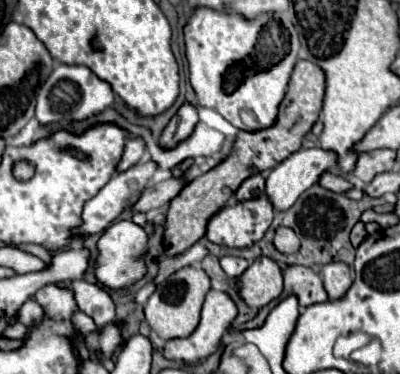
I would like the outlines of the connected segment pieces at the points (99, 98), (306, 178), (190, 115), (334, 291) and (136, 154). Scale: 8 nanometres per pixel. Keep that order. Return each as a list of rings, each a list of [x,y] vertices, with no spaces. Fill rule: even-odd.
[[[58,64],[38,92],[36,120],[42,126],[58,124],[60,128],[66,128],[70,122],[82,122],[90,116],[104,112],[106,108],[112,106],[112,102],[114,102],[112,88],[104,80],[96,78],[96,74],[92,74],[92,70],[88,70],[86,66]]]
[[[302,148],[290,154],[266,178],[266,196],[274,210],[288,210],[304,190],[318,182],[322,172],[334,166],[336,154],[322,148]]]
[[[188,102],[178,110],[178,114],[170,120],[170,124],[166,126],[166,130],[162,132],[158,144],[160,148],[164,150],[170,150],[170,148],[176,148],[180,142],[188,140],[188,136],[192,134],[194,126],[198,122],[198,112],[194,106],[190,106]]]
[[[332,262],[328,266],[322,266],[320,276],[322,276],[324,288],[326,288],[330,300],[342,298],[348,292],[348,288],[352,286],[352,278],[348,278],[348,270],[350,270],[350,266],[344,262]]]
[[[128,138],[128,142],[124,144],[124,154],[116,164],[116,172],[124,172],[132,168],[136,162],[142,160],[142,156],[144,156],[144,142],[140,138]]]

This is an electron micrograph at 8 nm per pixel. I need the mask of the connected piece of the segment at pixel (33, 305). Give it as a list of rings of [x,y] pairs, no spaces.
[[[26,300],[22,304],[22,308],[18,310],[18,320],[26,326],[34,326],[36,322],[40,322],[44,318],[44,310],[36,300]]]

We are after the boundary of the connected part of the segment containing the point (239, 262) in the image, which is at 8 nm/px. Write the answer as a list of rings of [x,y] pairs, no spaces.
[[[224,256],[222,260],[220,260],[220,266],[222,266],[222,270],[226,272],[226,276],[230,278],[230,280],[236,280],[236,278],[240,278],[240,274],[244,274],[244,270],[250,266],[244,258],[234,258],[234,256]]]

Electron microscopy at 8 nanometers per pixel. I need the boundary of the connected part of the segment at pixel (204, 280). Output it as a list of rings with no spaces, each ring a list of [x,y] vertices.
[[[186,266],[174,274],[170,274],[164,282],[158,284],[156,292],[150,296],[144,312],[150,328],[166,342],[172,338],[188,338],[198,322],[200,322],[200,308],[204,302],[206,292],[210,290],[210,278],[198,266]]]

